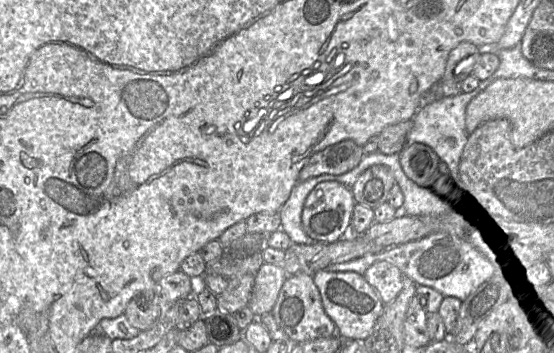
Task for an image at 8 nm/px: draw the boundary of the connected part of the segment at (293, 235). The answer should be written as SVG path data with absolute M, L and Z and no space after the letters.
M326 174L317 177L307 179L304 182L297 182L293 187L288 200L279 210L281 218L281 230L283 230L290 238L292 243L311 245L314 244L312 238L310 238L302 227L302 210L305 200L309 193L314 189L316 185L325 181L333 181L348 187L346 176L336 178L336 175Z

